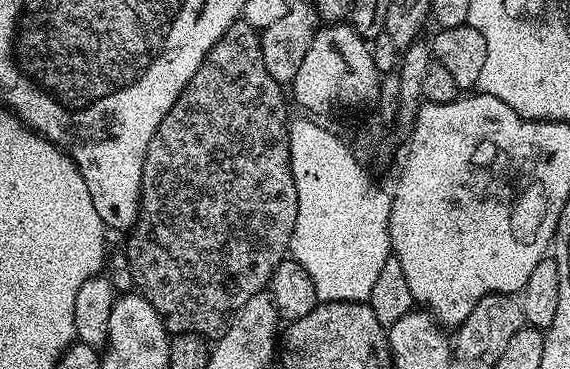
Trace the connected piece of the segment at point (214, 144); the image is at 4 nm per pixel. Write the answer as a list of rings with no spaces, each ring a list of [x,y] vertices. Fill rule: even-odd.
[[[244,21],[231,24],[227,33],[215,41],[215,45],[207,53],[203,65],[191,77],[191,81],[179,93],[175,105],[159,121],[159,129],[155,129],[155,137],[151,137],[151,145],[147,145],[147,157],[143,161],[143,177],[141,178],[141,204],[137,214],[137,222],[132,231],[128,232],[123,252],[129,262],[133,286],[147,302],[159,313],[165,330],[170,336],[200,335],[202,337],[216,336],[225,330],[235,312],[243,309],[255,293],[266,290],[269,278],[275,269],[290,254],[289,242],[297,220],[297,190],[295,177],[289,160],[289,136],[287,128],[291,122],[289,107],[285,104],[287,95],[283,92],[282,84],[267,73],[267,65],[263,65],[263,49],[258,31]]]

